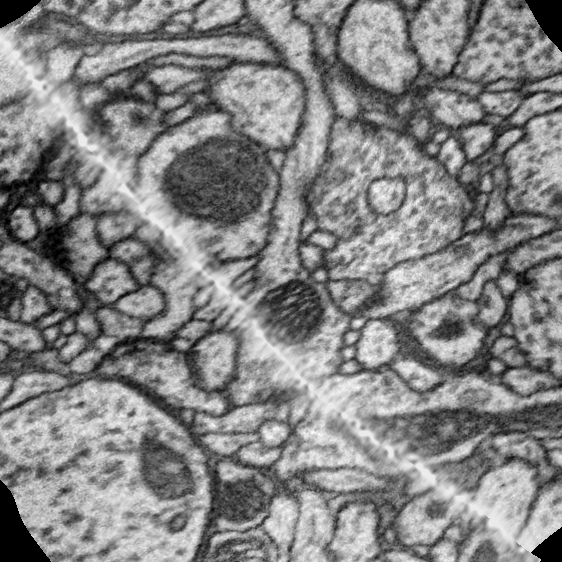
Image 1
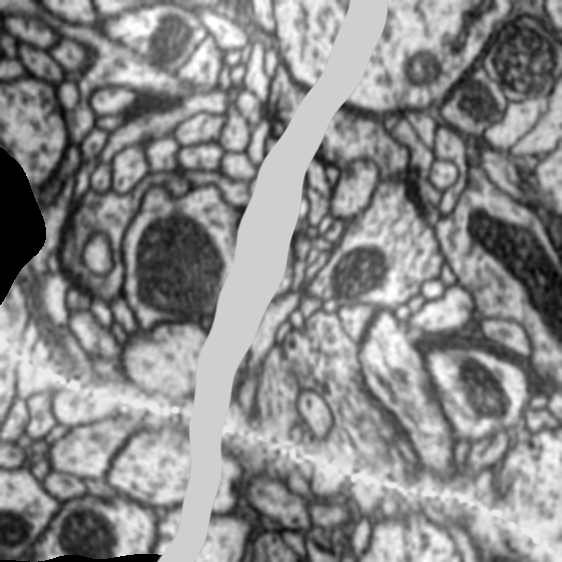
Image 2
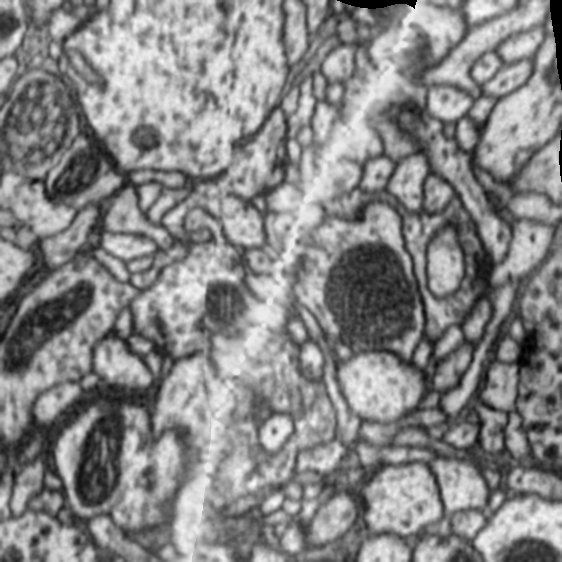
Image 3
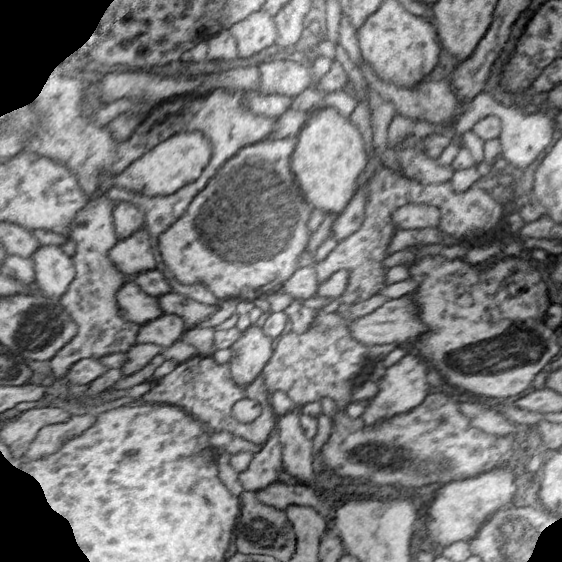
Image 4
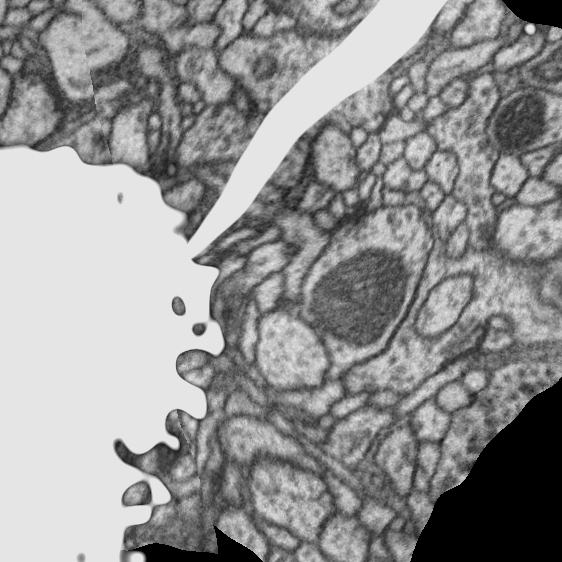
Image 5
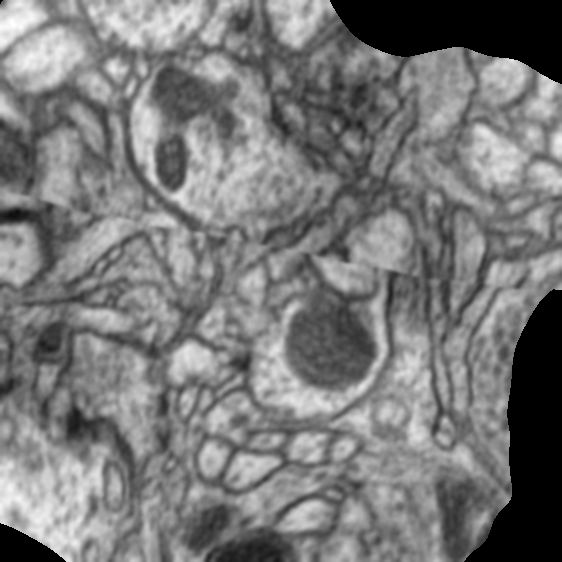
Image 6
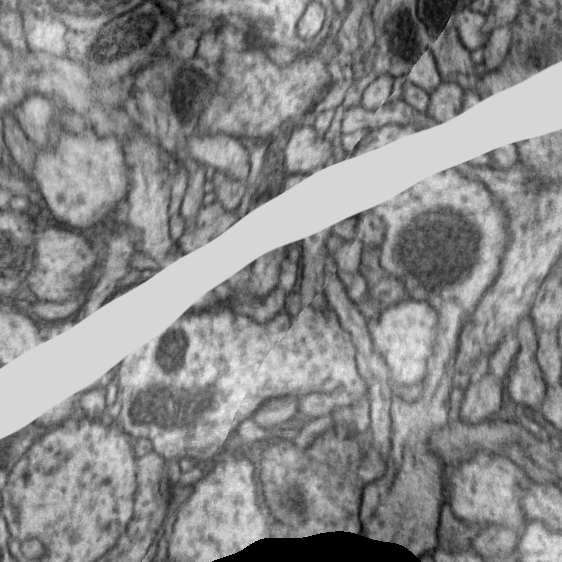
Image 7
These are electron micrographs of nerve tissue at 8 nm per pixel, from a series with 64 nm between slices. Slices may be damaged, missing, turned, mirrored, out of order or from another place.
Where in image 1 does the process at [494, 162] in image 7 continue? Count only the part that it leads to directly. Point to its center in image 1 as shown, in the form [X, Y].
[86, 171]

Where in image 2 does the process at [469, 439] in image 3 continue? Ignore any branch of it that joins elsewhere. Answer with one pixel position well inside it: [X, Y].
[72, 409]

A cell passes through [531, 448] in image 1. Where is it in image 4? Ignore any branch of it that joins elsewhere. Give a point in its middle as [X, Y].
[555, 437]

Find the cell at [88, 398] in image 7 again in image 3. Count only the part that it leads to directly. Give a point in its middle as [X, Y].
[53, 502]

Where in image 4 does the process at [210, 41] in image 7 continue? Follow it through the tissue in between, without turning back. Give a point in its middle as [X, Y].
[265, 466]

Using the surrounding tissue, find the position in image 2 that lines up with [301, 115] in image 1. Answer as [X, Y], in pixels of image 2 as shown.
[190, 371]

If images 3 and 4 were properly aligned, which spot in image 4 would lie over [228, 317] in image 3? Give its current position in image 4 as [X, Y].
[339, 320]

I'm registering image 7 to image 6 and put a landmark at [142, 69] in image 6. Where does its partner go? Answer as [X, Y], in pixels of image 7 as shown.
[113, 410]

